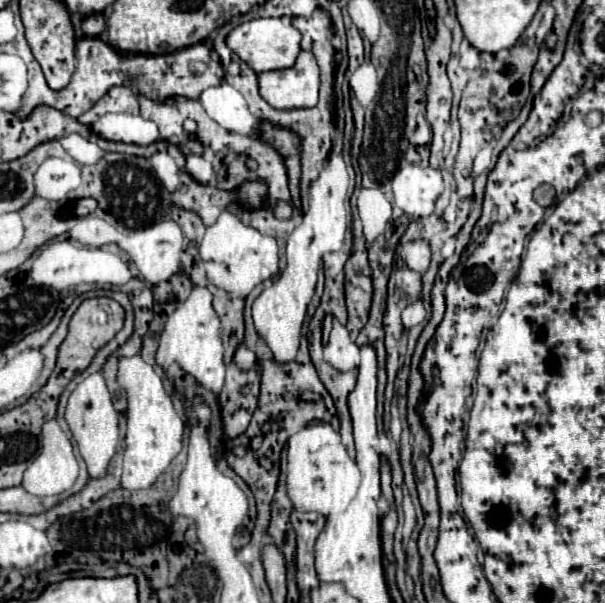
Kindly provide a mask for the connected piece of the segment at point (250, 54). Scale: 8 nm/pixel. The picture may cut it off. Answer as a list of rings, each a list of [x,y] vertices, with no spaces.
[[[256,18],[250,22],[244,22],[236,26],[226,36],[226,46],[240,56],[256,74],[268,72],[268,70],[284,70],[292,68],[296,62],[296,56],[300,54],[300,40],[302,34],[284,18]]]

